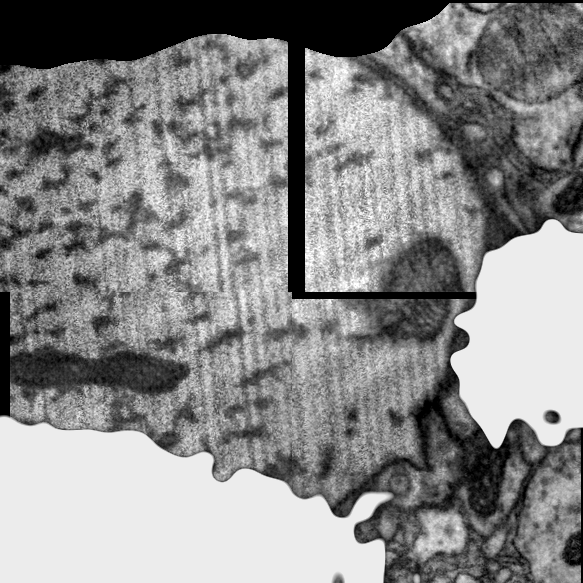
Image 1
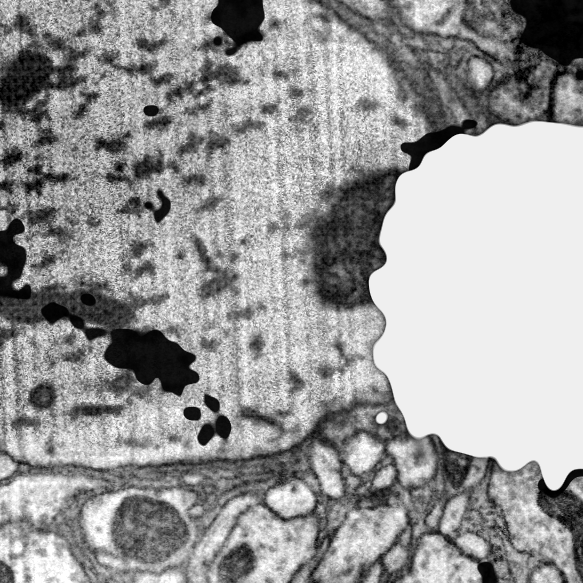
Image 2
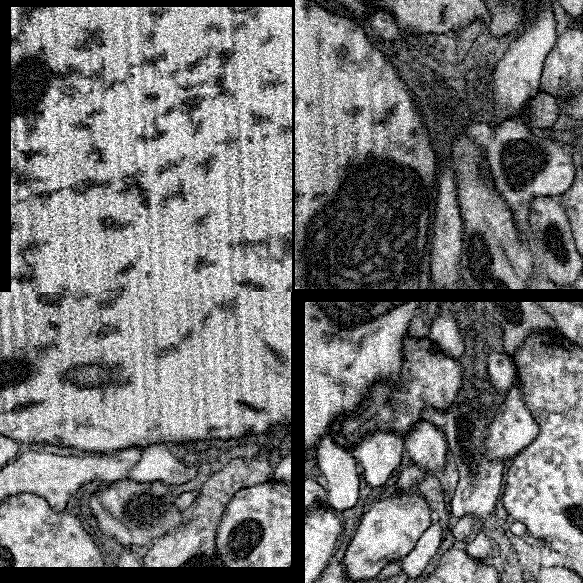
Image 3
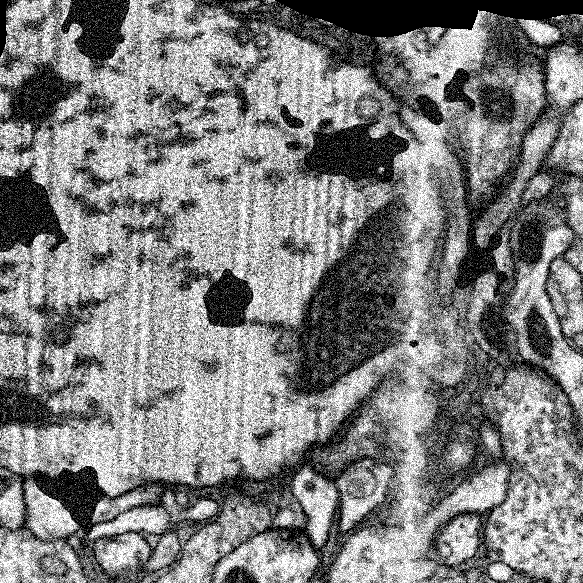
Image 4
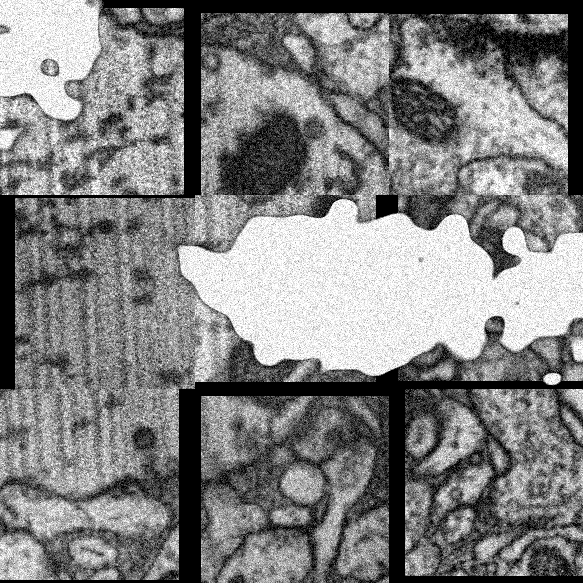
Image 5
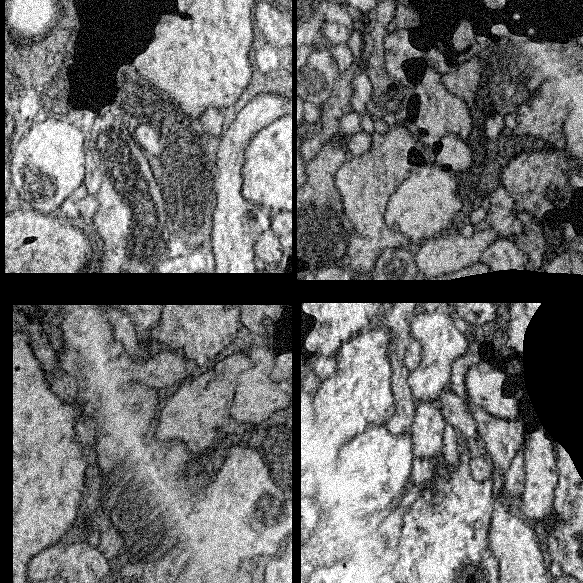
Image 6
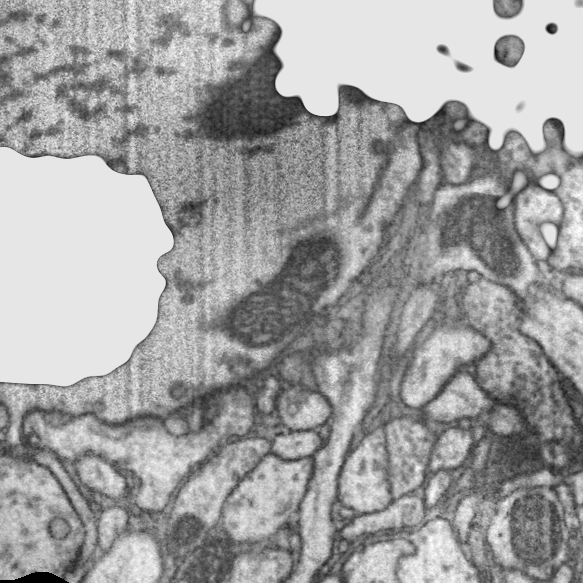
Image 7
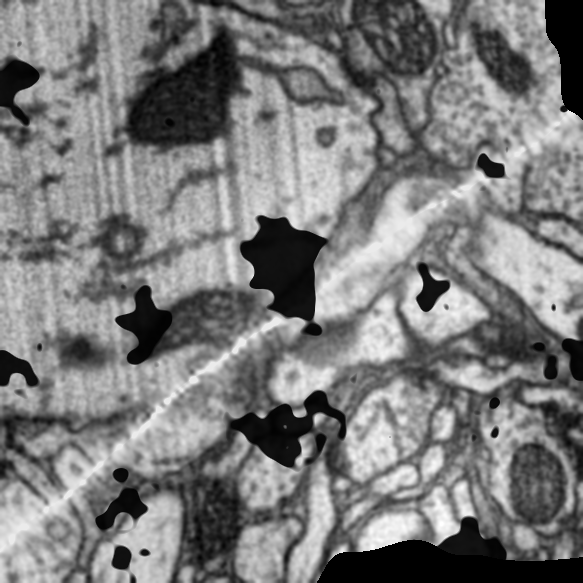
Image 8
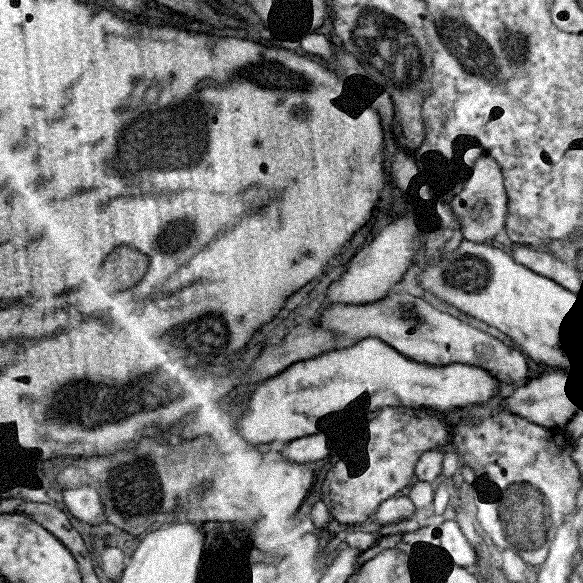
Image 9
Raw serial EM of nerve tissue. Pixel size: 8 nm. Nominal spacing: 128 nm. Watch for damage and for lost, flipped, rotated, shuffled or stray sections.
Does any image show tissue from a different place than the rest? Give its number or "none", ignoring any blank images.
6

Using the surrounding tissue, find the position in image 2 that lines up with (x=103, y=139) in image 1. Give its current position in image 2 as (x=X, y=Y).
(x=97, y=66)

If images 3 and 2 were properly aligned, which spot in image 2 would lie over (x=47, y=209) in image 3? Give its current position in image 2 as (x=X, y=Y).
(x=37, y=203)

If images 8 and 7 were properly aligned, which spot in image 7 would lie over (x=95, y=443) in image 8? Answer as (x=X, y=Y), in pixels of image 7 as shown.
(x=115, y=433)

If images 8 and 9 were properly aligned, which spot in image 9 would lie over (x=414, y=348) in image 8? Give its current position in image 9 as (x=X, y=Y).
(x=401, y=385)

